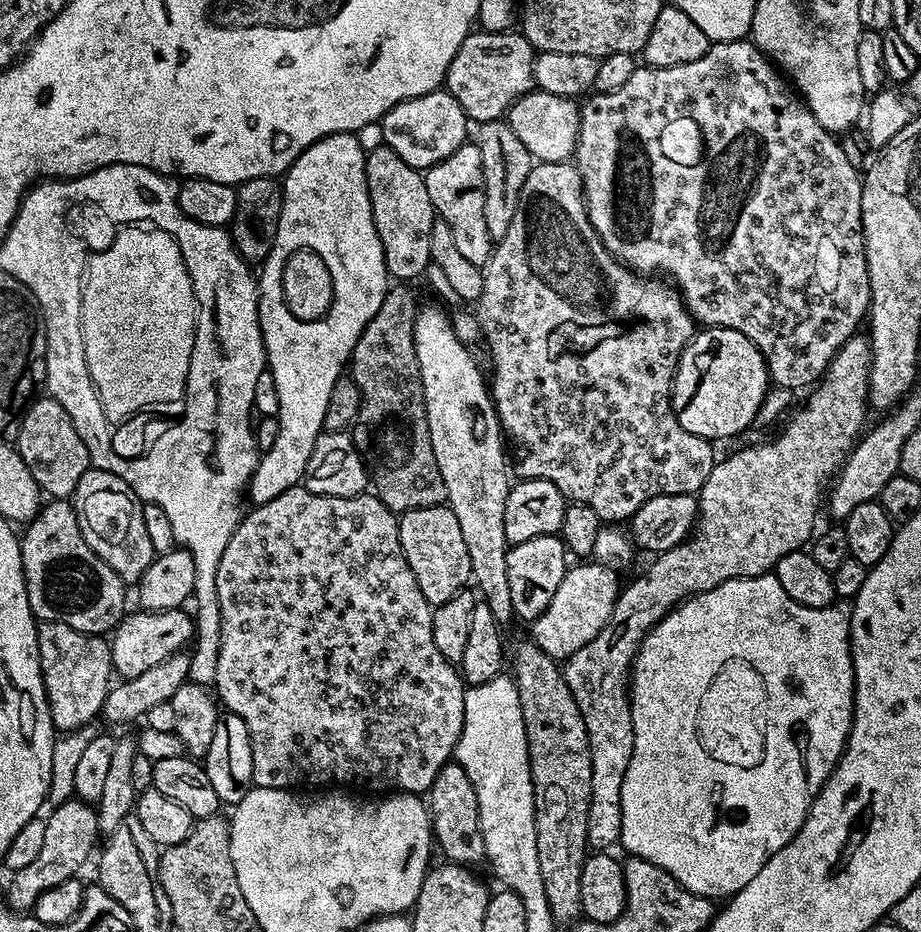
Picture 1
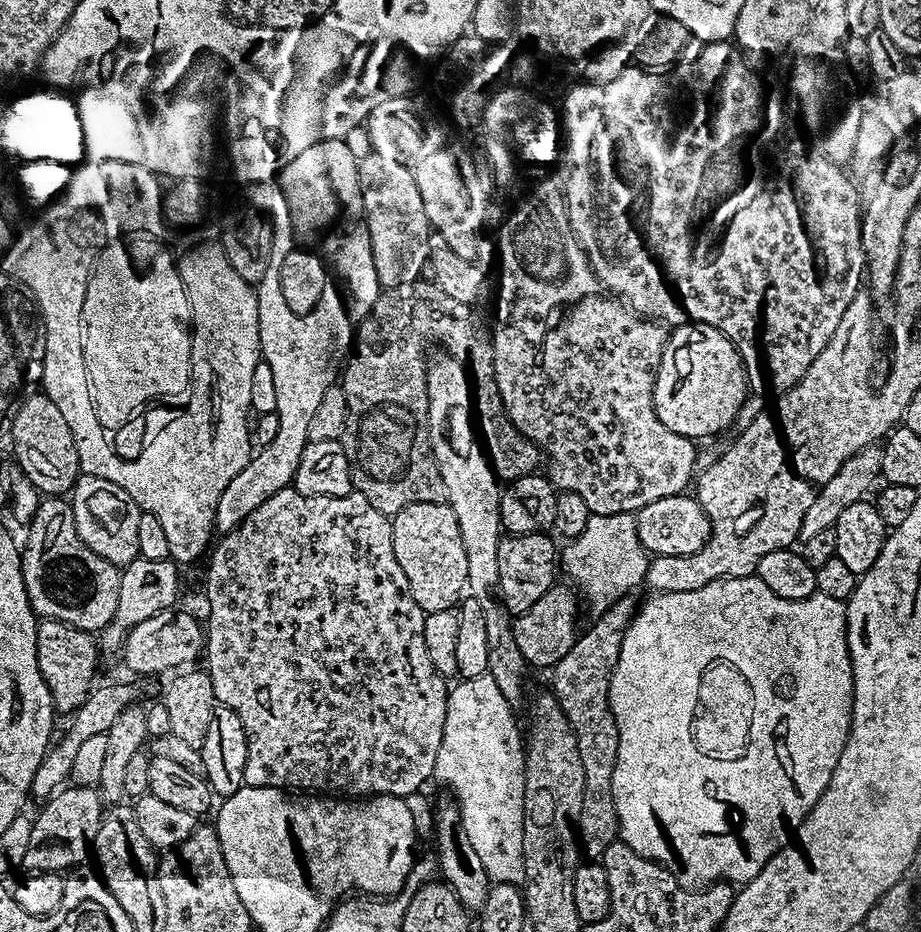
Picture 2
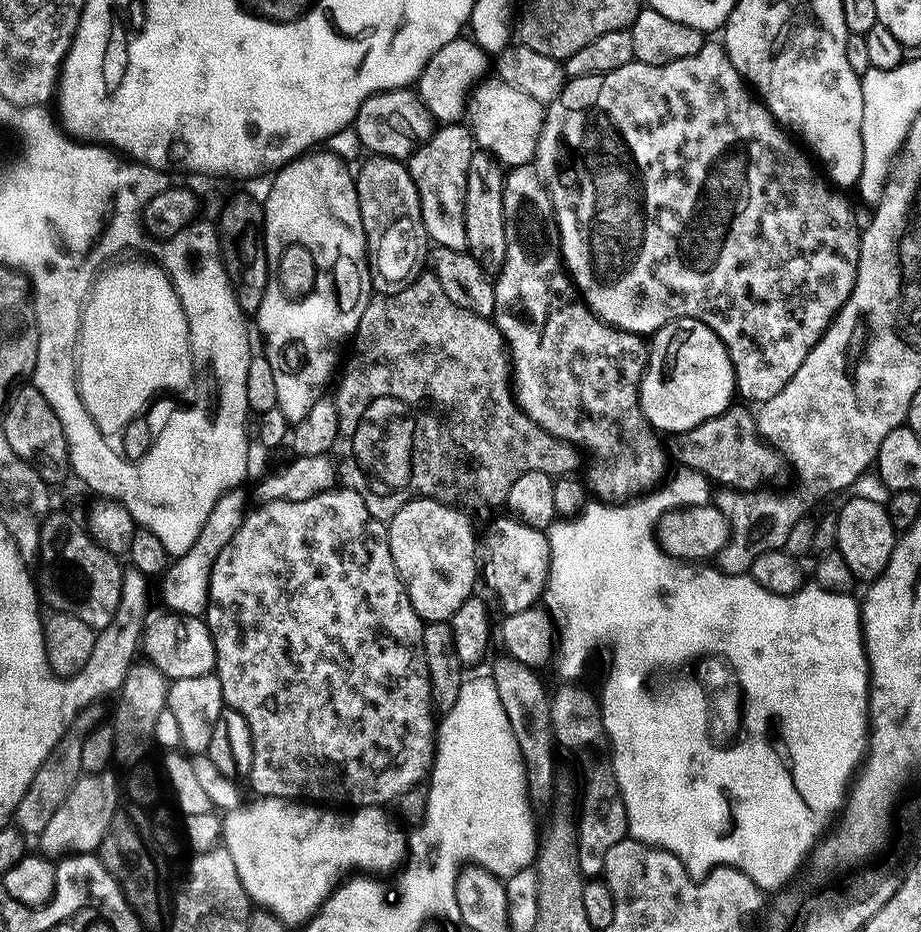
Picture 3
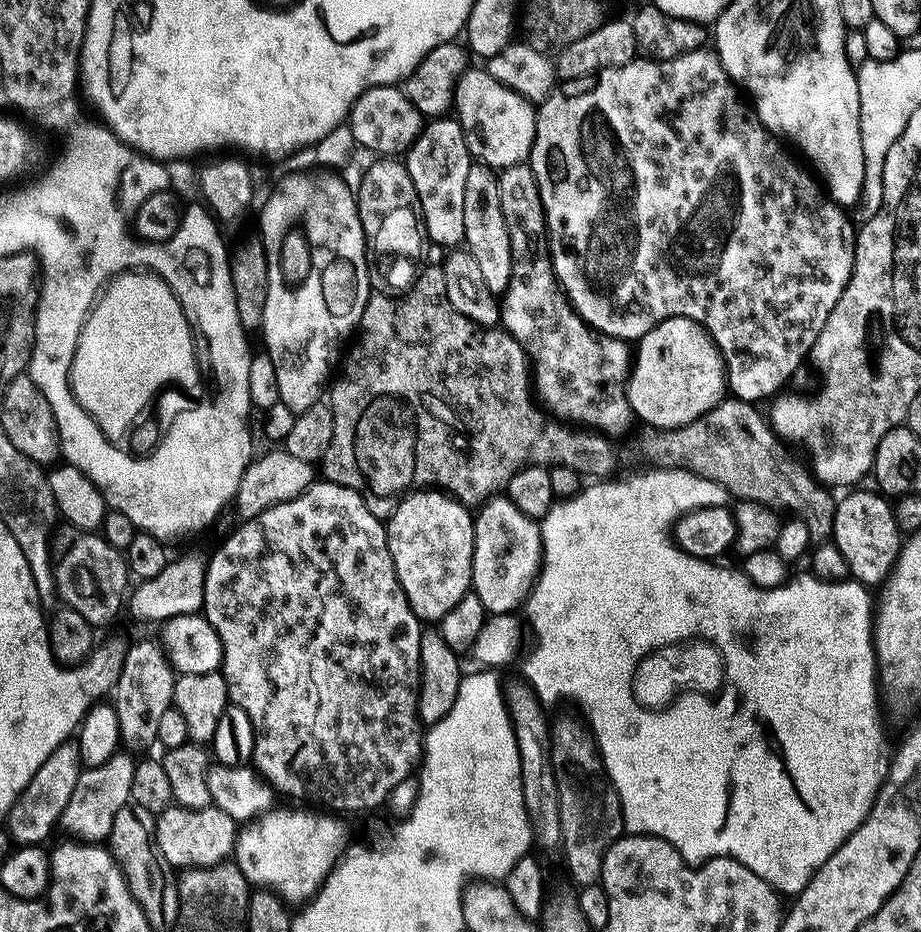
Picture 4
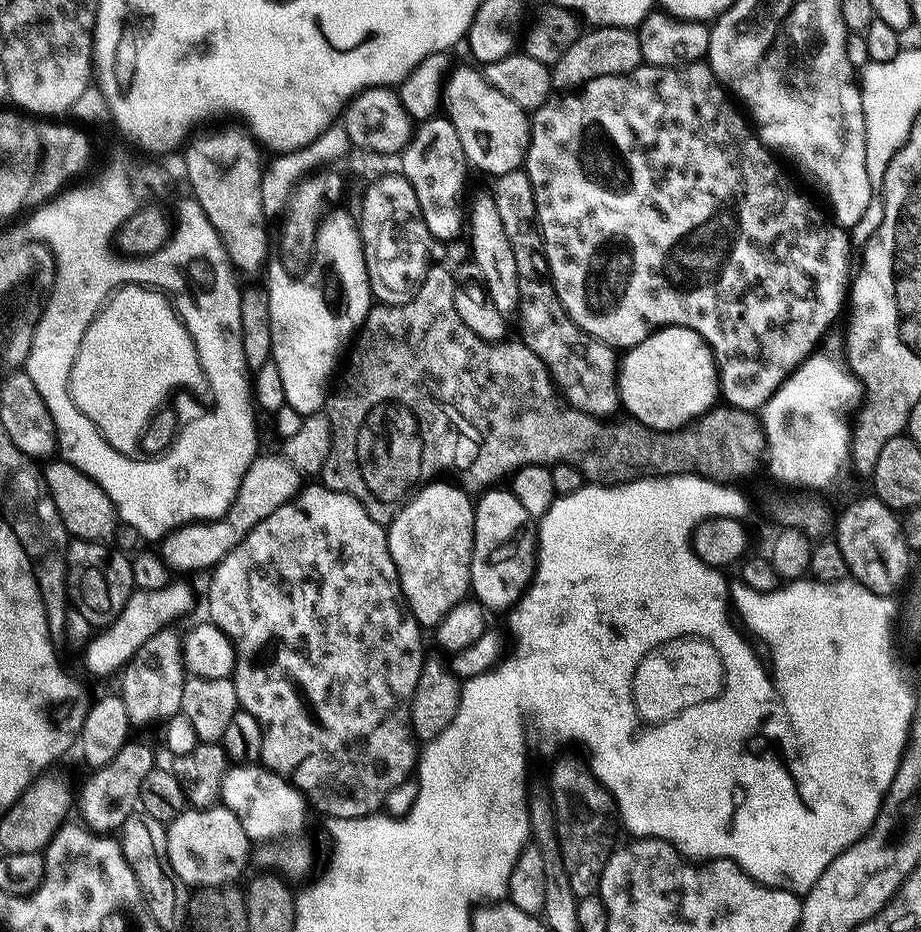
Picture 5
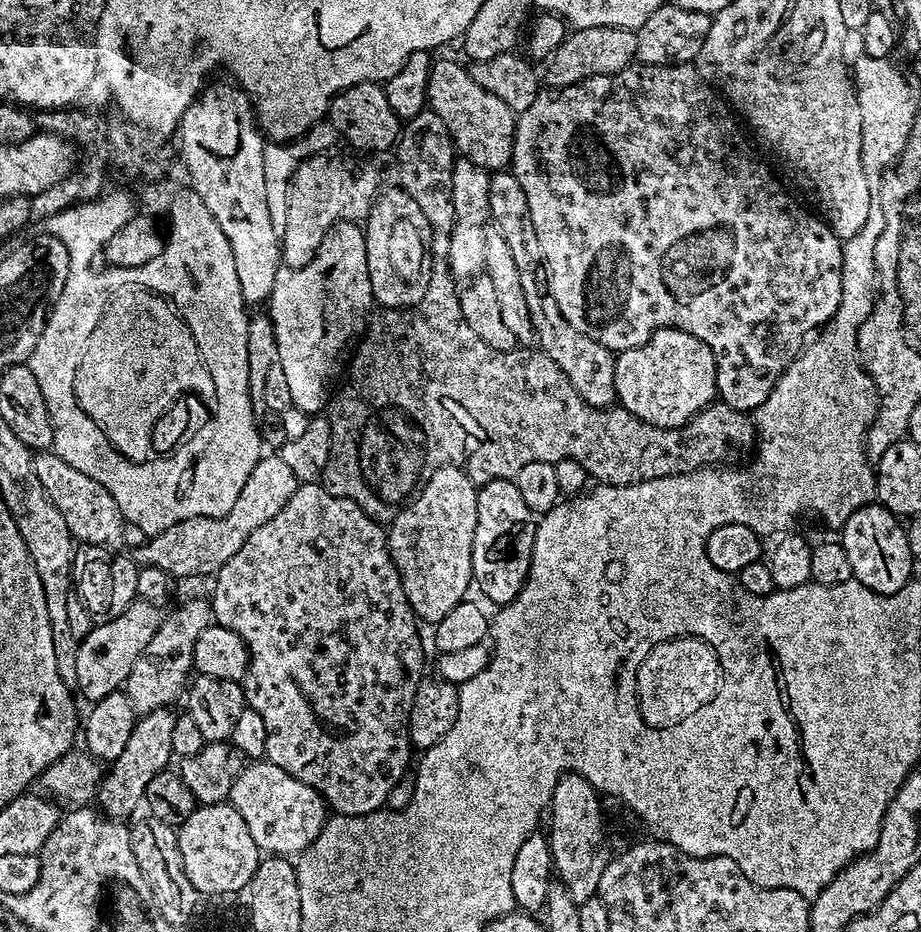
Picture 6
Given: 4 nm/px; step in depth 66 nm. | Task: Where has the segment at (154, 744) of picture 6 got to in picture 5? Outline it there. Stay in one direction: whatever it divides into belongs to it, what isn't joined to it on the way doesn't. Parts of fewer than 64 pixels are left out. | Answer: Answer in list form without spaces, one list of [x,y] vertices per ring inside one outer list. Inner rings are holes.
[[[129,742],[106,766],[95,769],[92,777],[78,788],[78,812],[80,808],[79,819],[83,826],[97,834],[115,833],[130,814],[128,803],[139,801],[141,783],[153,766],[151,750],[144,744]]]

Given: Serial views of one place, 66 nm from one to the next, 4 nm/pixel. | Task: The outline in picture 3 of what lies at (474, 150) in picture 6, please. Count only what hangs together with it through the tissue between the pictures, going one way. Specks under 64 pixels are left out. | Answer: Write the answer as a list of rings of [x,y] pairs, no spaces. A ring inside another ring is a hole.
[[[485,78],[468,97],[466,123],[477,149],[491,154],[501,165],[515,166],[535,157],[545,115],[545,109],[530,94],[522,94],[522,90],[514,90],[498,78]]]

